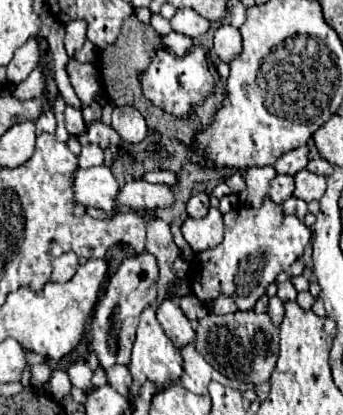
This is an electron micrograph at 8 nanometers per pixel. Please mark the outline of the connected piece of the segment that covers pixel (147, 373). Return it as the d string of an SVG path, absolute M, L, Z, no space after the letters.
M148 306L142 316L140 316L140 326L136 330L136 342L132 348L132 362L130 362L130 372L134 376L134 384L130 388L130 398L136 398L140 394L140 388L146 380L154 382L160 388L170 388L174 382L180 380L184 368L182 368L184 360L180 350L172 344L172 340L162 332L162 326L156 320L154 314L154 306Z

